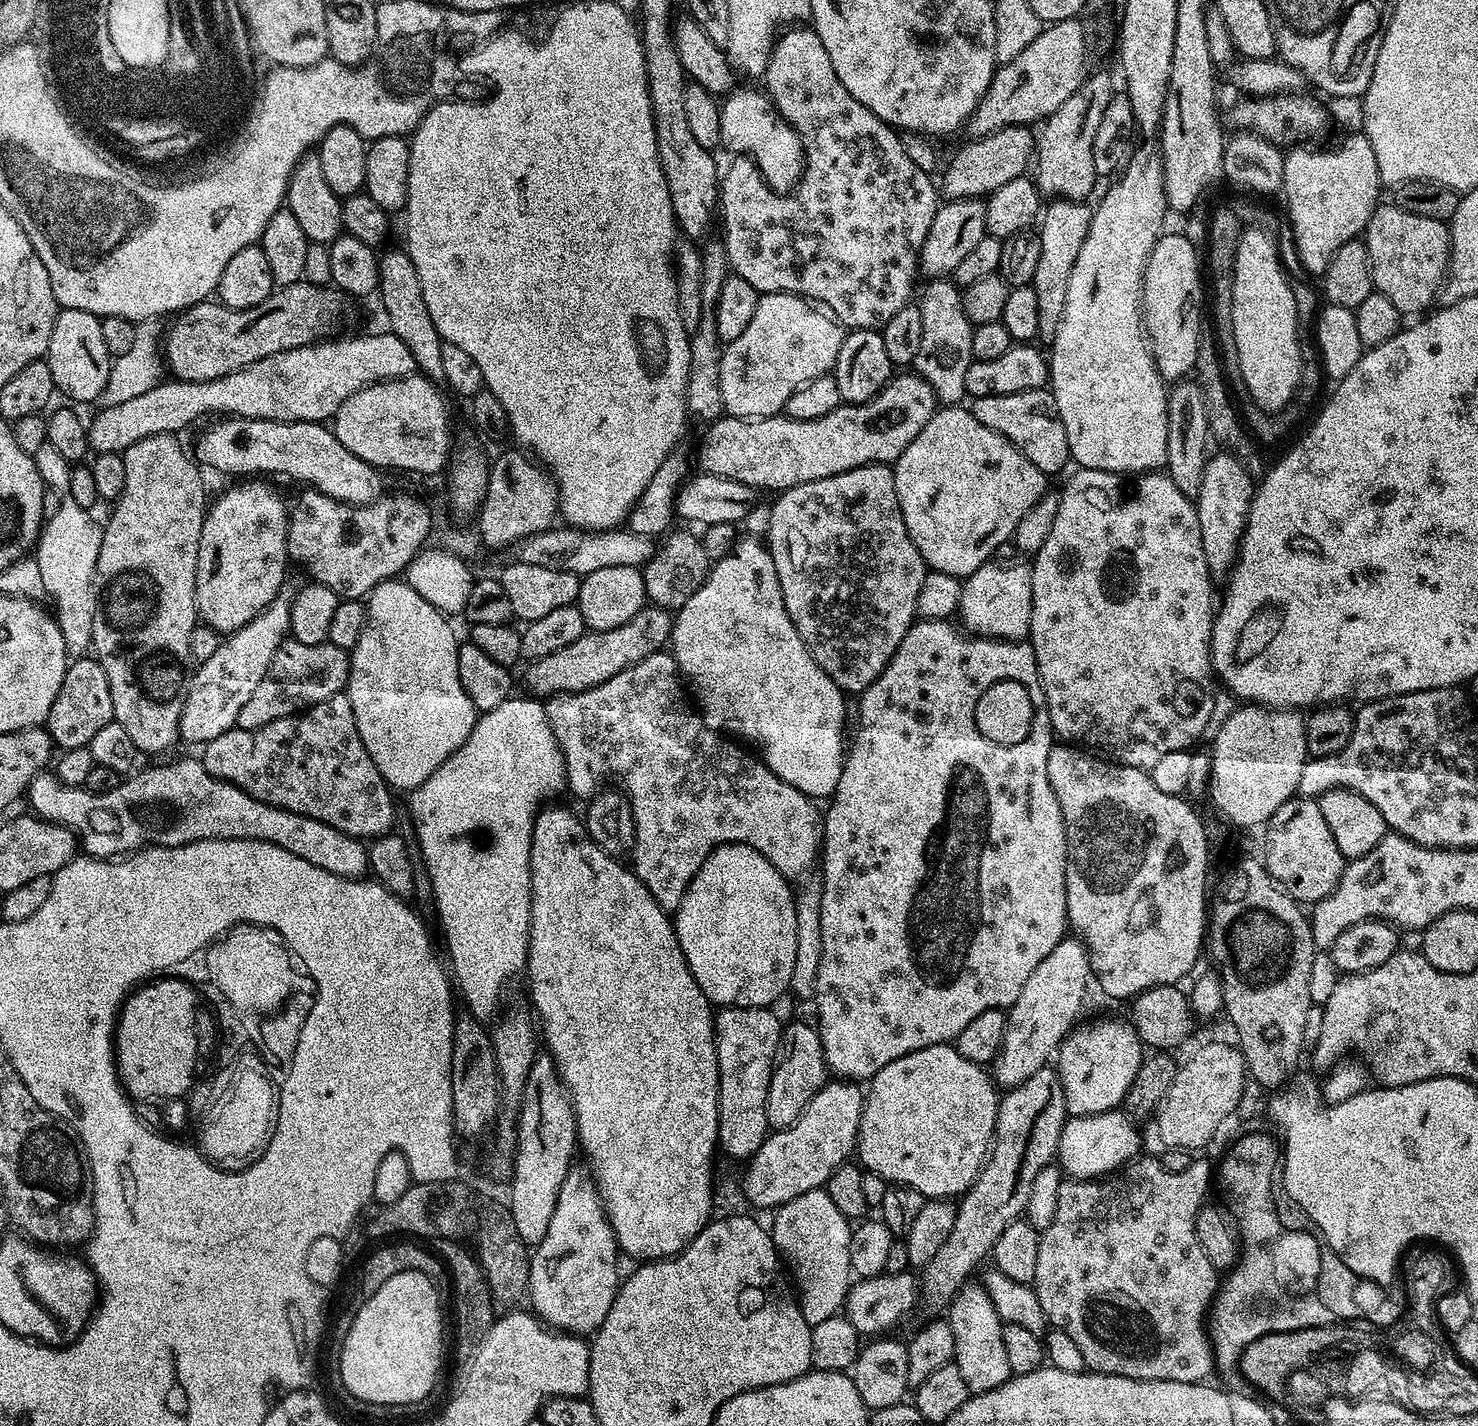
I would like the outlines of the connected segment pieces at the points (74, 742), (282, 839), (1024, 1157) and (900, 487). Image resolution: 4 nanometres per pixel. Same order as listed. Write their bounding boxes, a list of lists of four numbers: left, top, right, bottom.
[[46,658,114,749],[26,759,369,880],[922,1066,1067,1314],[894,406,1046,578]]

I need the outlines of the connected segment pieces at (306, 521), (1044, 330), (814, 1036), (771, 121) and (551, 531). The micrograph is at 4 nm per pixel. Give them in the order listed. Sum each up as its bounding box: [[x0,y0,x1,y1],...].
[[287,488,432,599],[1031,198,1093,338],[766,1021,829,1129],[720,87,804,194],[514,526,657,576]]

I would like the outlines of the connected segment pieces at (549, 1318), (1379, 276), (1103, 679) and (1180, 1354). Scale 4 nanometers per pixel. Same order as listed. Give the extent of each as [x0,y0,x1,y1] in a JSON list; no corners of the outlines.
[[527,1167,622,1334],[1362,202,1452,314],[1030,468,1216,770],[1031,1154,1218,1384]]

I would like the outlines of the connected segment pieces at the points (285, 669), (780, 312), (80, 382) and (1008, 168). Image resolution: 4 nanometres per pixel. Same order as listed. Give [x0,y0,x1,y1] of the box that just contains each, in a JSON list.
[[237,638,350,730],[720,292,845,418],[46,308,113,405],[942,127,1034,200]]

